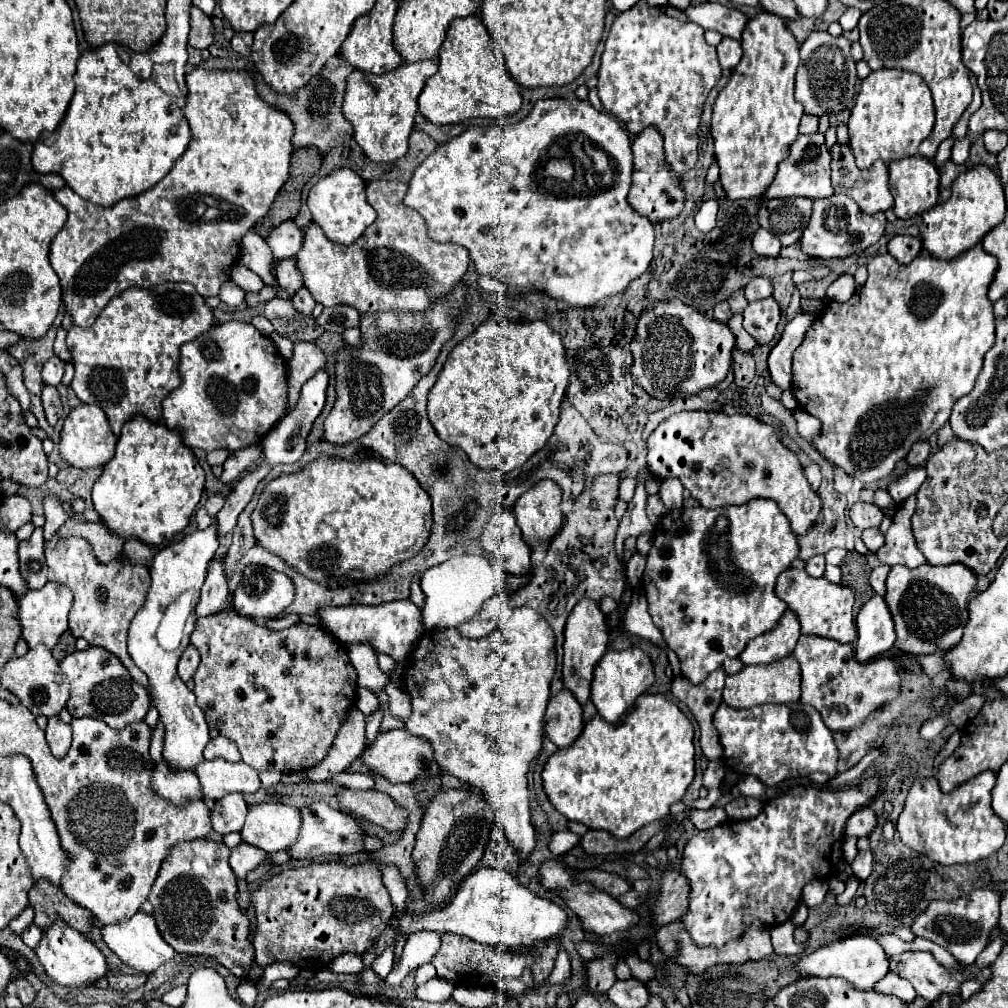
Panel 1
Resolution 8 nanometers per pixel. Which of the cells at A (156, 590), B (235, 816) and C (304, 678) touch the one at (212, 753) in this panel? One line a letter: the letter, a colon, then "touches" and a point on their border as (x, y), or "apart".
A: touches (204, 749)
B: apart
C: touches (234, 744)

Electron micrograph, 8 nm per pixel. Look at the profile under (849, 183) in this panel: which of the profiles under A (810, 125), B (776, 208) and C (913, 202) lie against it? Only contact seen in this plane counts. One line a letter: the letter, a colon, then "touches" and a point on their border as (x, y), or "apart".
A: apart
B: apart
C: touches (888, 186)

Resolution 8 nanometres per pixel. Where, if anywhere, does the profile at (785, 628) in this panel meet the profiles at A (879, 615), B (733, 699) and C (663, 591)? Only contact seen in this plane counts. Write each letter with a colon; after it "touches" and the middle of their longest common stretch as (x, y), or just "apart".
A: apart
B: touches (769, 662)
C: touches (763, 632)

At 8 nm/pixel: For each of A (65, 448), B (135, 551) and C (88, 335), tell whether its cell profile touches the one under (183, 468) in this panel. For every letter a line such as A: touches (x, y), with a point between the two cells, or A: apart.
A: touches (114, 451)
B: touches (139, 539)
C: touches (141, 415)

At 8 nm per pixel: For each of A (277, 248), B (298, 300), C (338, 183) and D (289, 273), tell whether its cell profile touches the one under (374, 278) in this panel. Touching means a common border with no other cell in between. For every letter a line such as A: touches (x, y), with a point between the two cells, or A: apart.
A: touches (301, 242)
B: touches (310, 293)
C: touches (362, 233)
D: touches (298, 271)

